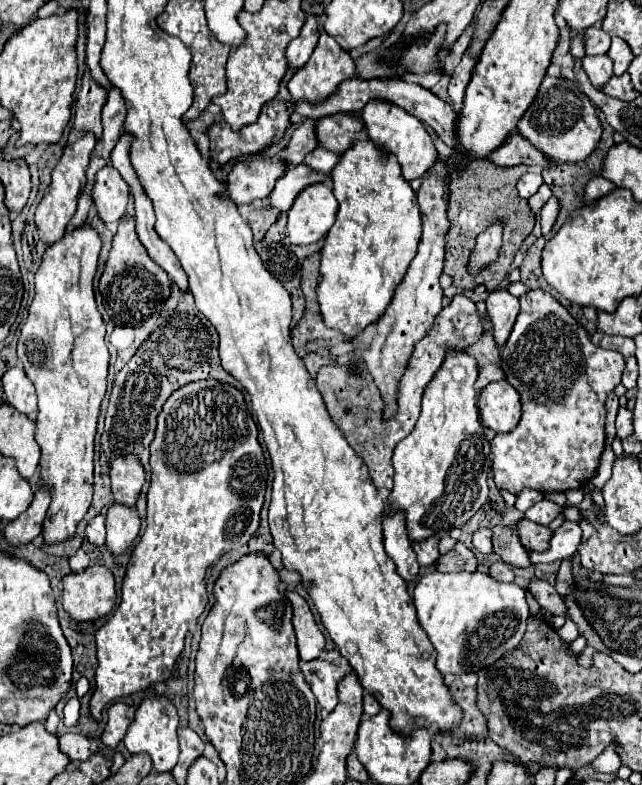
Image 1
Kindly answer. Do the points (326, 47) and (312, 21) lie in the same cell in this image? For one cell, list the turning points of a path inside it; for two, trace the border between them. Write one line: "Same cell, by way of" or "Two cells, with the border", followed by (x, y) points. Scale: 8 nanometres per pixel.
Two cells, with the border (297, 70), (301, 69), (307, 63), (308, 58), (311, 57), (312, 50), (315, 49), (316, 42), (319, 40), (321, 25)

